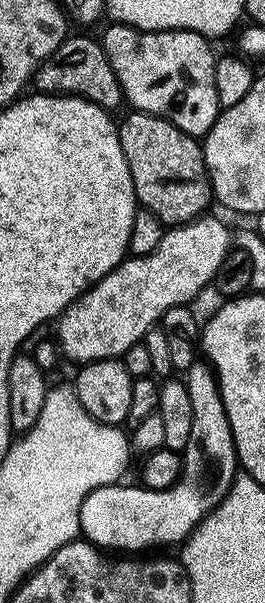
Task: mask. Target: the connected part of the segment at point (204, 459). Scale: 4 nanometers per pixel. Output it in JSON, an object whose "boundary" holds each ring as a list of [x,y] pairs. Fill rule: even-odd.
{"boundary":[[[197,363],[186,374],[185,383],[193,399],[193,435],[189,447],[182,454],[183,476],[173,488],[165,491],[146,487],[134,489],[128,483],[120,483],[112,485],[109,493],[106,489],[98,489],[89,495],[81,511],[82,536],[98,549],[108,548],[107,496],[111,496],[110,552],[115,555],[147,555],[150,549],[182,546],[235,486],[241,466],[235,454],[235,436],[215,370],[210,364]]]}

